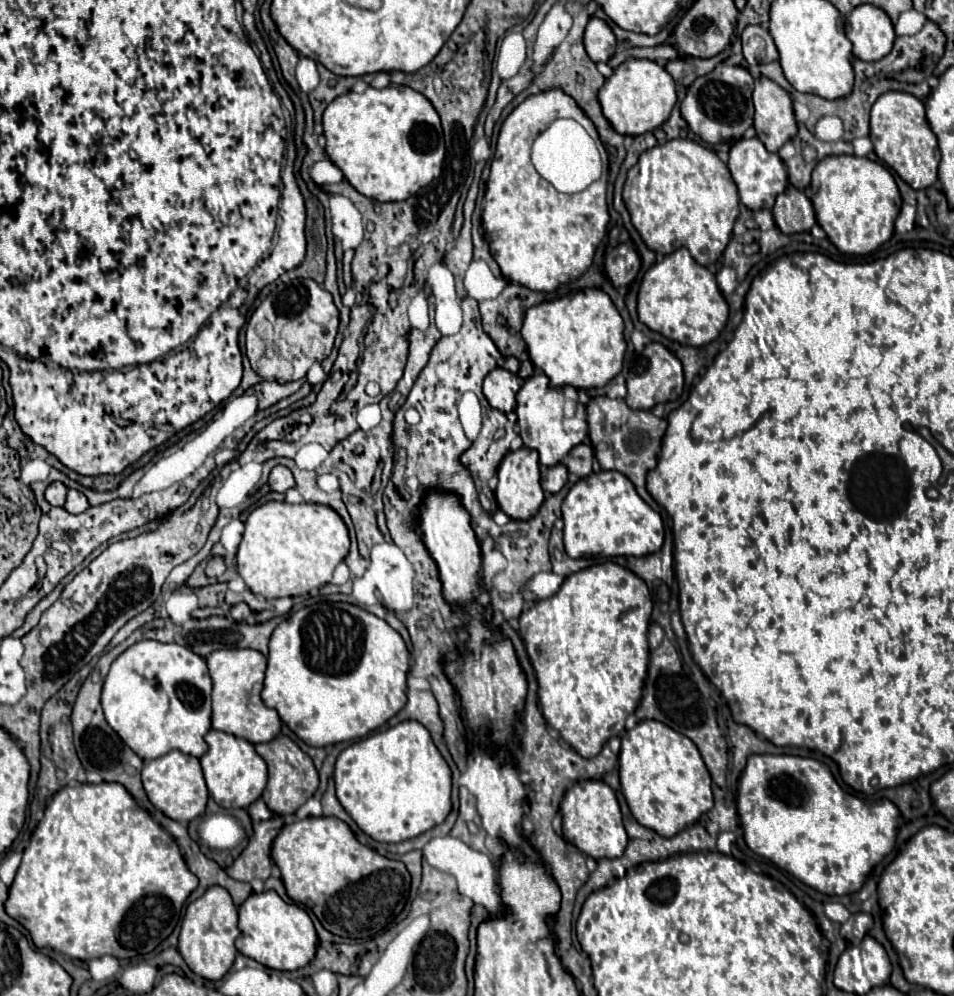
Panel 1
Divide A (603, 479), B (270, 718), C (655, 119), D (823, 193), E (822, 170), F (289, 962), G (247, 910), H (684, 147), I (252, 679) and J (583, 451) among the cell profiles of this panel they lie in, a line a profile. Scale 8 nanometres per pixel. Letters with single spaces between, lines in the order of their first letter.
A
B I
C
D E
F G
H
J

